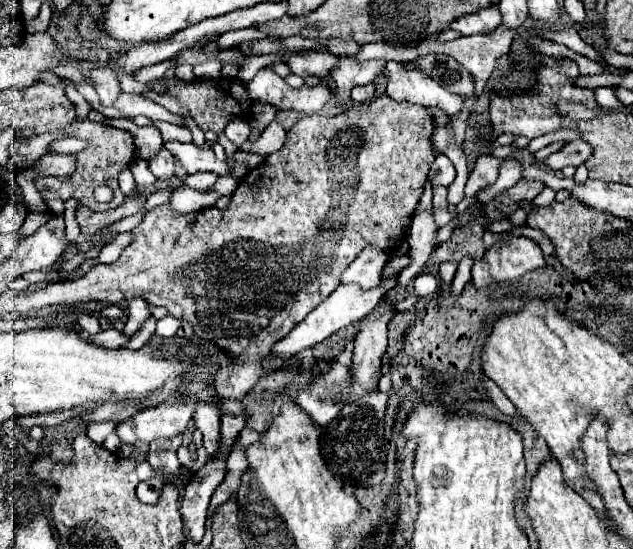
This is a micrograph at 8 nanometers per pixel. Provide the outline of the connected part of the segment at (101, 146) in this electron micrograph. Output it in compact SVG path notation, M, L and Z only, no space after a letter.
M83 120L81 128L77 130L75 136L91 140L91 144L85 150L81 150L81 154L77 154L77 170L75 170L75 174L67 182L61 182L59 178L39 178L39 180L35 180L37 188L47 186L49 190L57 192L63 200L77 198L77 200L81 200L83 206L87 206L91 210L109 210L109 208L115 208L119 194L115 196L115 200L111 200L107 204L99 204L93 198L93 188L99 186L99 184L105 184L109 188L117 188L117 174L127 164L131 164L135 160L135 146L133 146L131 134L126 130L113 126L103 126L103 124L93 124L89 120Z

